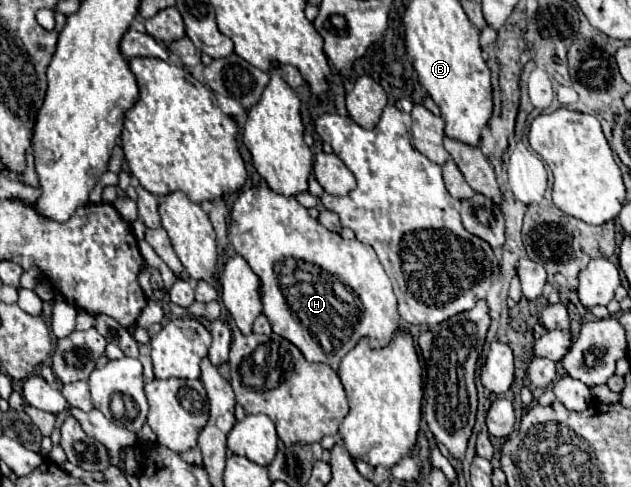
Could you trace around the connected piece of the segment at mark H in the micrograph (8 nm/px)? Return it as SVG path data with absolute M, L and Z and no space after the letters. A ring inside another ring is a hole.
M255 186L241 192L231 210L229 240L235 252L245 258L263 282L263 314L267 316L273 332L293 342L309 362L325 362L337 370L341 358L361 338L369 338L371 348L383 348L397 334L401 318L397 312L397 298L375 250L359 240L343 240L337 232L329 232L311 218L307 208L295 198L285 198L267 186Z

